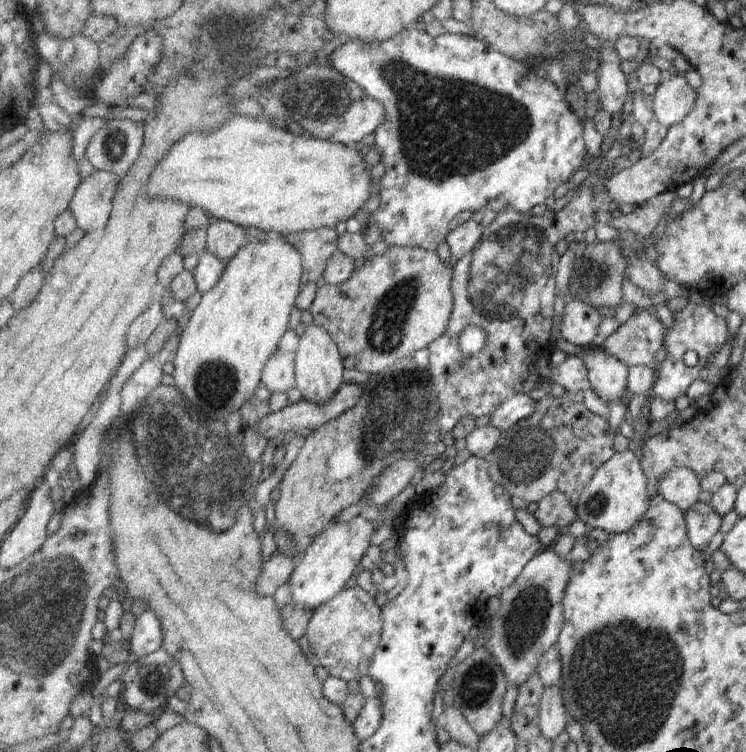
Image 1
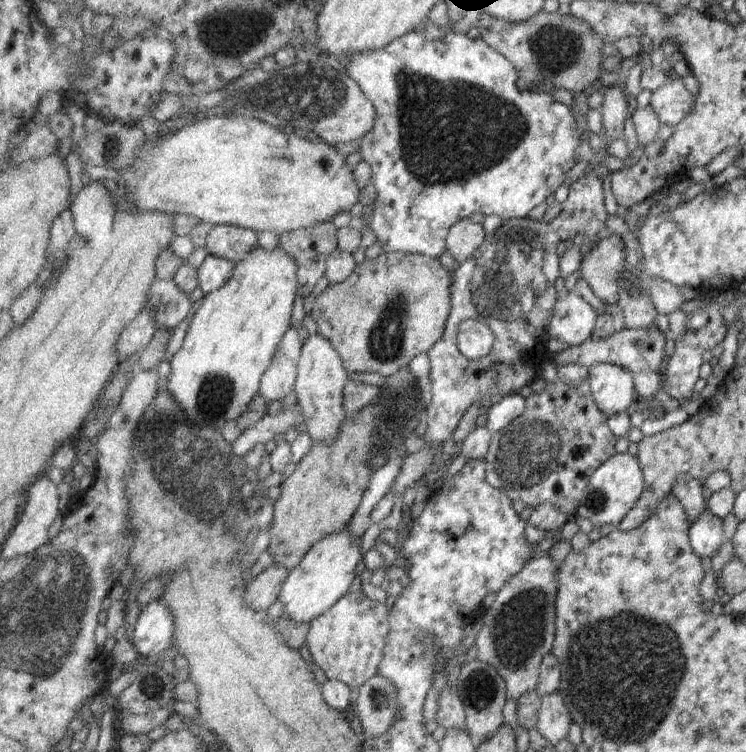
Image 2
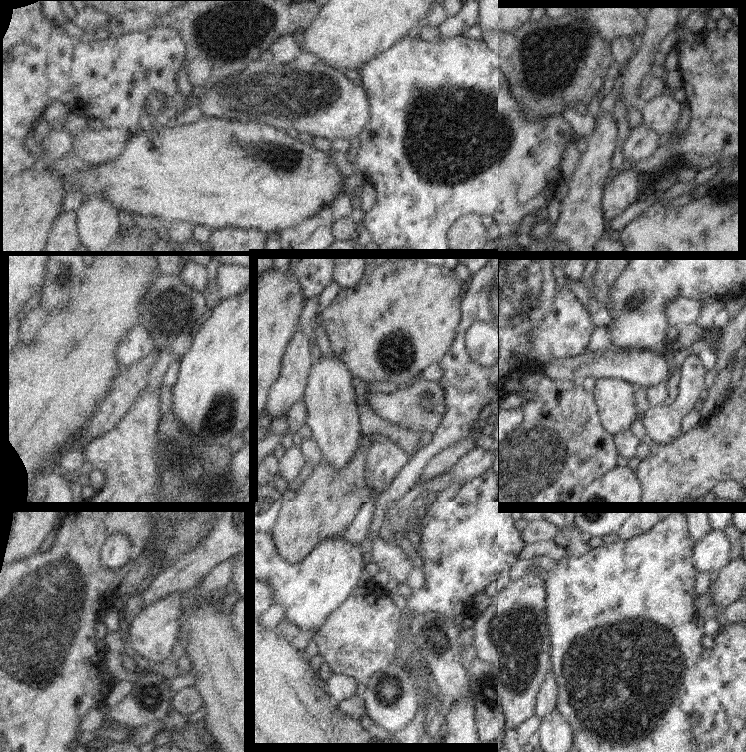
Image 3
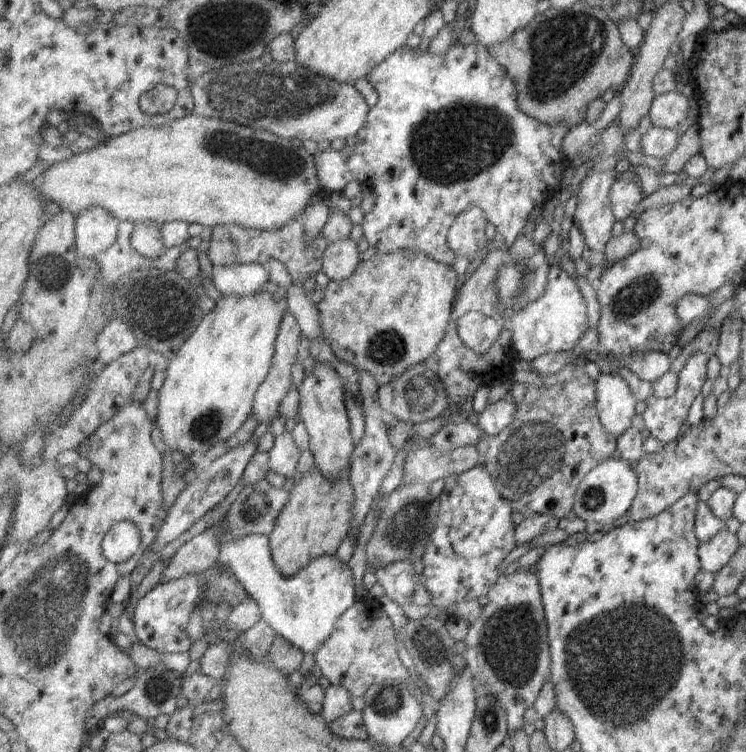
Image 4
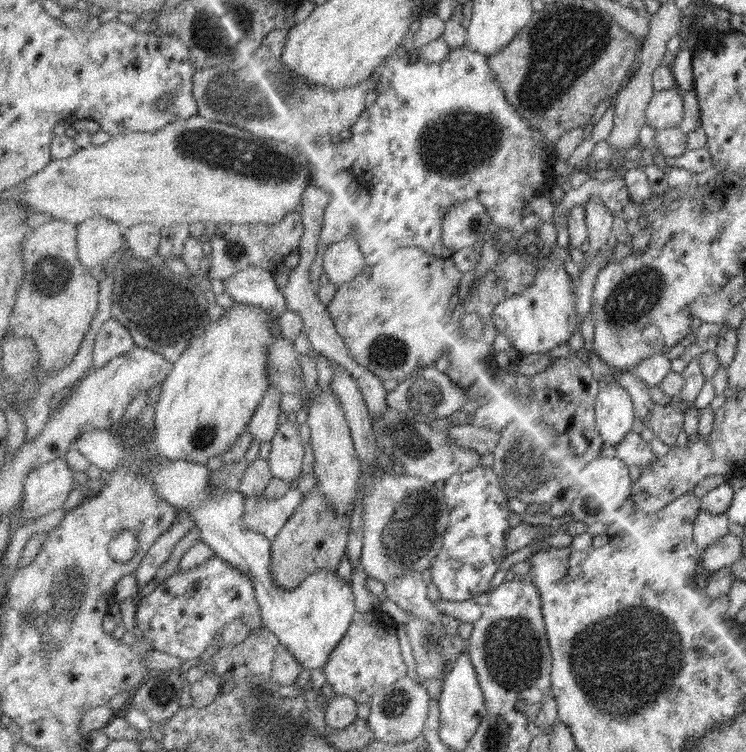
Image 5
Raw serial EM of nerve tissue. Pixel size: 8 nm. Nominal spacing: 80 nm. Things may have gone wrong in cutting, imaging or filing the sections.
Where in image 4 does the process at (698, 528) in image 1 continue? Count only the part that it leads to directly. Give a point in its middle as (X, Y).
(715, 553)

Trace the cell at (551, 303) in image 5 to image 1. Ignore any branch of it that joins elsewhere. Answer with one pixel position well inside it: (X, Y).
(581, 322)

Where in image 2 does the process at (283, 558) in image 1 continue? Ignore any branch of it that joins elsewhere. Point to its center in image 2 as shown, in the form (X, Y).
(264, 590)

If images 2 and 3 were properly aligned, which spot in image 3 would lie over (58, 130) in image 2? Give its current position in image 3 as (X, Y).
(61, 131)

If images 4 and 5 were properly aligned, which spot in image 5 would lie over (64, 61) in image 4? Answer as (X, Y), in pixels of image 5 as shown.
(66, 64)

